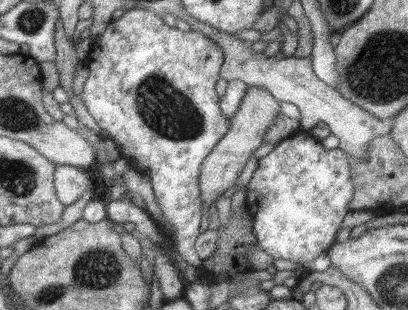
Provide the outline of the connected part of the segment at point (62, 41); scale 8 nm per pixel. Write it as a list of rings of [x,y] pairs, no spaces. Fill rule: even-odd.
[[[58,18],[55,24],[54,42],[57,50],[56,67],[59,70],[60,86],[70,94],[70,102],[71,94],[73,92],[72,80],[74,80],[74,70],[76,64],[80,63],[80,60],[76,55],[75,44],[66,34],[63,21],[60,18]]]

